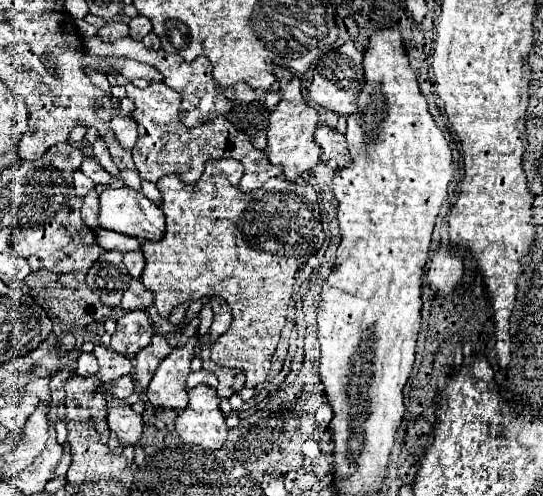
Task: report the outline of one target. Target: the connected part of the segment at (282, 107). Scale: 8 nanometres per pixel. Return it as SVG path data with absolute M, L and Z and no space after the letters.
M281 71L277 73L279 79L279 93L281 101L273 109L269 117L269 127L267 127L267 157L273 165L281 165L285 179L295 181L301 177L305 171L311 171L319 161L321 161L321 147L313 141L313 131L317 129L319 123L319 113L301 95L301 79L297 77L285 77Z

